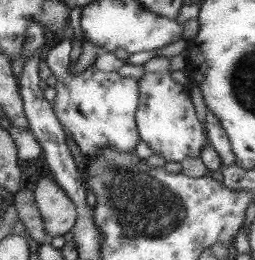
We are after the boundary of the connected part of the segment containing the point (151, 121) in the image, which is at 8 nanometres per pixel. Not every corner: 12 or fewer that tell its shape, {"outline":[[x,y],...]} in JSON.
{"outline":[[145,72],[137,127],[153,155],[199,159],[205,129],[171,74]]}

